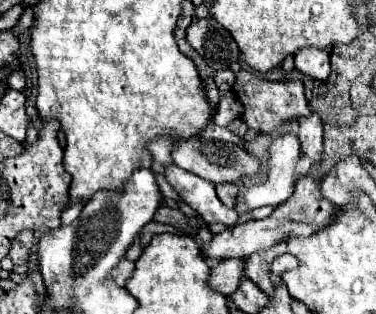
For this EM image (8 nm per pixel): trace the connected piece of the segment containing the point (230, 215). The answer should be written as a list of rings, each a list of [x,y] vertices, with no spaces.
[[[170,163],[164,167],[166,181],[176,189],[180,199],[188,203],[198,215],[210,225],[210,223],[222,223],[226,227],[238,225],[238,213],[234,209],[228,209],[220,205],[220,199],[216,197],[214,185],[210,181],[204,181],[196,177],[194,173],[184,173],[178,165]]]

